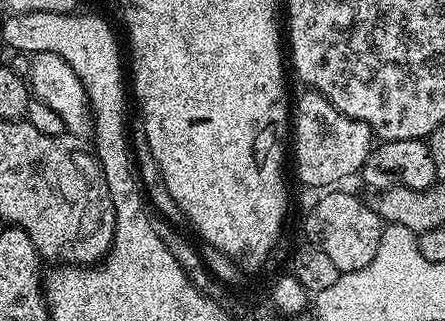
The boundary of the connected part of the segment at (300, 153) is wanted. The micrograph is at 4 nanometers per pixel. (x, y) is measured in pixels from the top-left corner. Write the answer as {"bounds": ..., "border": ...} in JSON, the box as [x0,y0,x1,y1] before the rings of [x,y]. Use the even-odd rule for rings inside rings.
{"bounds":[291,89,375,188],"border":[[[306,89],[304,93],[305,95],[303,95],[302,98],[298,100],[298,102],[296,99],[295,109],[291,114],[291,158],[292,161],[293,158],[295,161],[297,161],[297,178],[305,186],[325,186],[321,188],[333,188],[338,184],[341,184],[341,181],[343,181],[344,178],[349,178],[352,176],[352,174],[354,177],[354,175],[360,171],[361,165],[364,164],[364,162],[367,160],[369,153],[373,151],[373,147],[375,145],[375,135],[371,127],[369,127],[367,124],[363,124],[359,120],[355,120],[351,116],[347,116],[339,110],[336,110],[334,106],[332,106],[331,103],[325,99],[324,96],[322,96],[322,94],[318,94],[317,91]]]}

